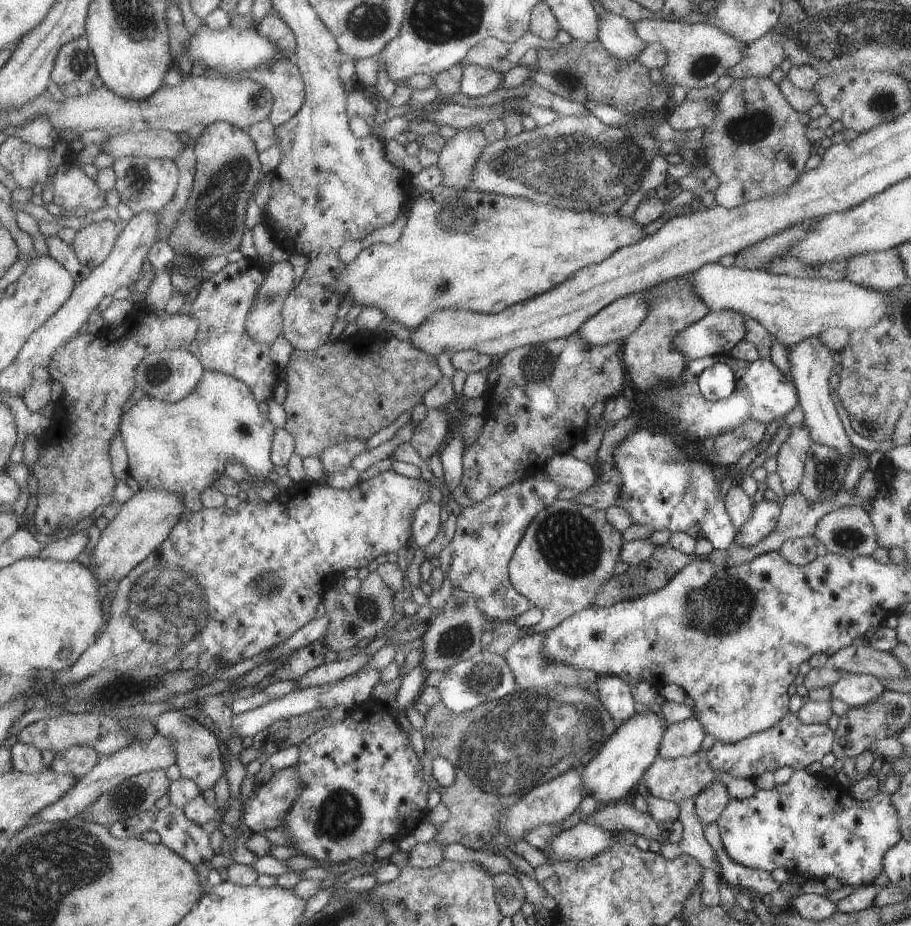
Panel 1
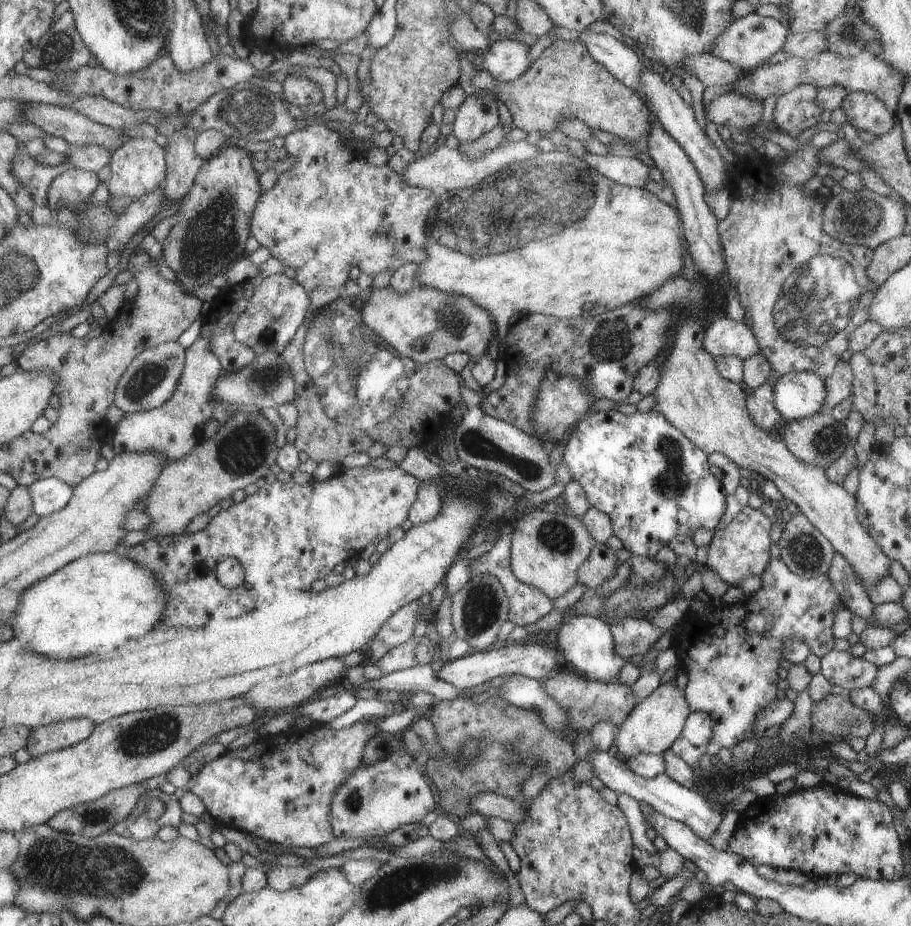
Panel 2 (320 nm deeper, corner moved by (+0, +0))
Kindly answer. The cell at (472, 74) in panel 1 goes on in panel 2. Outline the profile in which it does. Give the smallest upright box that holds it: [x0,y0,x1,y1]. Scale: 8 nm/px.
[478,37,531,83]

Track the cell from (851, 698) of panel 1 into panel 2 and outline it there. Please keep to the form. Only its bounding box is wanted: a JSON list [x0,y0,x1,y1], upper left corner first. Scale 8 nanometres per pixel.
[820,649,878,693]

